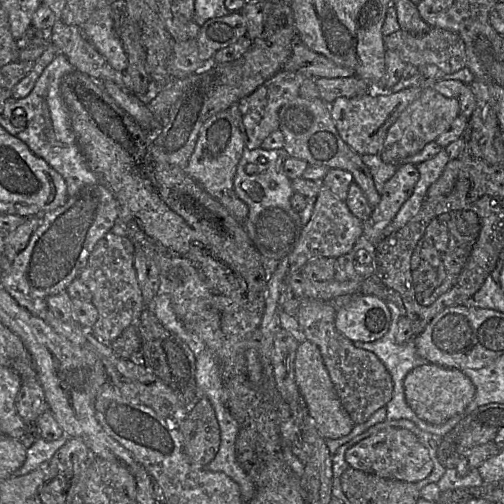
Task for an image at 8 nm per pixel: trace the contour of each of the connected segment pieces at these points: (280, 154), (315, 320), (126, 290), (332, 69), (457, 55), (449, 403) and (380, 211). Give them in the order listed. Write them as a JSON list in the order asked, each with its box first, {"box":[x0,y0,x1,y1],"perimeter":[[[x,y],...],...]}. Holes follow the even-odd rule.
[{"box":[234,147,303,263],"perimeter":[[[244,147],[234,177],[234,191],[249,209],[244,222],[245,230],[255,248],[268,263],[278,263],[290,254],[303,229],[299,213],[291,206],[291,196],[294,193],[291,180],[283,172],[283,163],[288,157],[289,155],[284,148],[264,150],[259,147],[249,150]],[[249,163],[255,164],[258,168],[253,175],[246,173],[245,168]],[[243,182],[256,182],[262,187],[263,197],[261,201],[253,201],[249,197],[242,187]]]},{"box":[296,299,393,425],"perimeter":[[[299,299],[299,308],[296,313],[298,323],[306,340],[319,348],[343,408],[352,421],[358,425],[366,422],[390,401],[393,393],[393,381],[384,364],[374,353],[354,346],[351,340],[336,329],[335,315],[336,309],[327,301]]]},{"box":[79,232,145,344],"perimeter":[[[109,232],[97,242],[79,274],[80,280],[90,290],[91,302],[98,312],[92,332],[107,344],[115,340],[128,326],[137,323],[145,308],[134,267],[134,253],[135,247],[127,236]]]},{"box":[282,35,355,79],"perimeter":[[[298,35],[293,40],[292,54],[283,65],[282,70],[301,73],[313,79],[355,76],[353,69],[340,66],[309,49]]]},{"box":[384,28,467,74],"perimeter":[[[431,28],[427,33],[416,35],[399,29],[384,37],[386,50],[395,51],[407,64],[415,67],[435,65],[443,74],[452,74],[464,68],[467,63],[465,44],[461,37],[450,30]]]},{"box":[404,364,475,425],"perimeter":[[[424,364],[411,370],[404,378],[404,395],[409,407],[423,421],[439,425],[461,415],[475,396],[475,386],[460,370]]]},{"box":[370,165,419,226],"perimeter":[[[399,165],[395,174],[384,184],[379,203],[373,207],[370,220],[376,225],[388,226],[403,203],[412,195],[419,179],[416,165]]]}]

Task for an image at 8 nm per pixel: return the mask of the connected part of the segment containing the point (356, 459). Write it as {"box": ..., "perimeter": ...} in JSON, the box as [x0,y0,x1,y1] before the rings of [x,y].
{"box":[348,428,433,483],"perimeter":[[[403,428],[382,430],[348,449],[348,464],[367,473],[390,479],[417,483],[428,477],[433,470],[433,461],[428,450],[411,431]]]}

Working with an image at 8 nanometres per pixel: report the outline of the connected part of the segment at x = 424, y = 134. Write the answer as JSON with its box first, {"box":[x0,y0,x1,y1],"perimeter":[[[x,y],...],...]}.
{"box":[379,88,459,165],"perimeter":[[[425,88],[389,127],[379,153],[381,159],[386,163],[399,165],[403,159],[418,153],[426,144],[435,141],[449,128],[459,113],[458,98],[445,97],[433,88]]]}

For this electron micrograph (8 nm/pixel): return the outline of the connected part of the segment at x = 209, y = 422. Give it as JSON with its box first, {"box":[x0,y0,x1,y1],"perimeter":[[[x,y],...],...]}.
{"box":[179,396,221,468],"perimeter":[[[198,396],[179,424],[183,446],[191,463],[205,468],[216,456],[221,442],[215,411],[205,396]]]}

